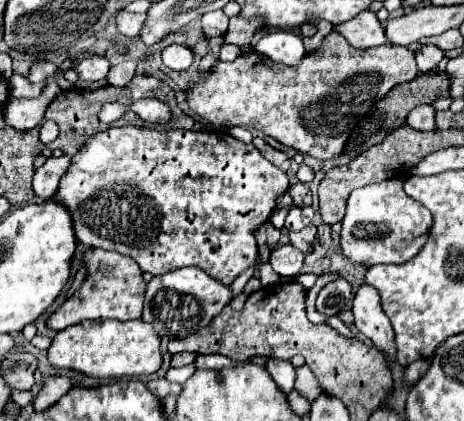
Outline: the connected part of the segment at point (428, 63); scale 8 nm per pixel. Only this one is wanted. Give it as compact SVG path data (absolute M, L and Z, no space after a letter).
M423 45L417 53L417 67L421 73L427 73L439 65L439 61L445 57L443 51L435 45Z

